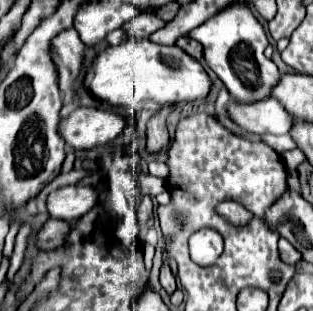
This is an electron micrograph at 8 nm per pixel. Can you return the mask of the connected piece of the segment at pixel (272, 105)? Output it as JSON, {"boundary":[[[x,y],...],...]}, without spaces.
{"boundary":[[[259,100],[257,104],[227,104],[229,118],[251,134],[287,134],[293,124],[293,116],[275,100]]]}

